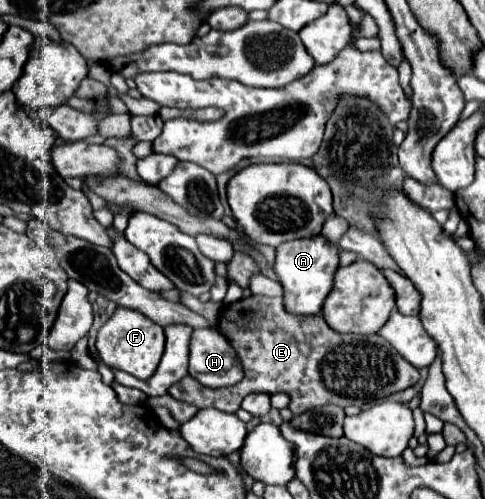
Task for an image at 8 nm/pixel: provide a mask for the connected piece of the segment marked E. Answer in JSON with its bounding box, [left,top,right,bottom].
[169,295,421,415]

